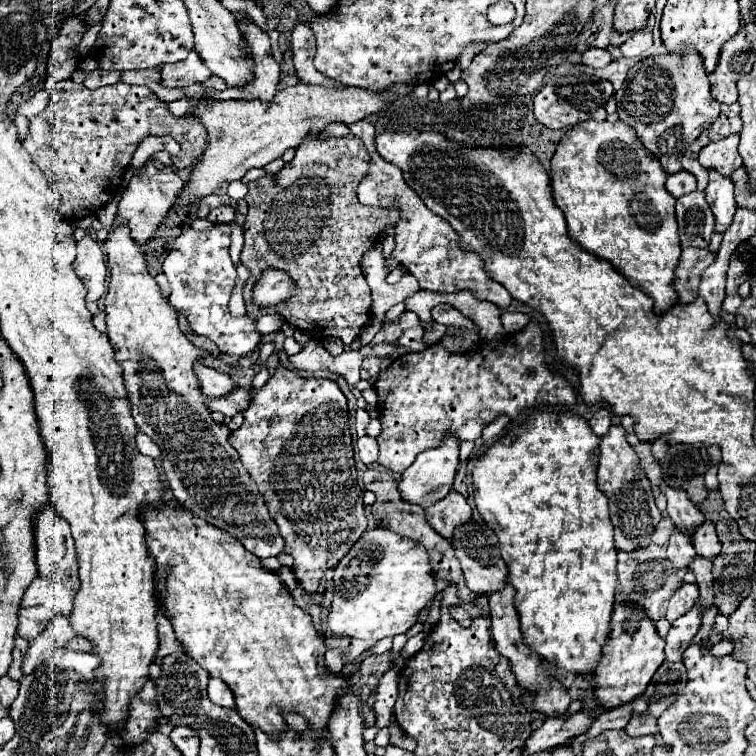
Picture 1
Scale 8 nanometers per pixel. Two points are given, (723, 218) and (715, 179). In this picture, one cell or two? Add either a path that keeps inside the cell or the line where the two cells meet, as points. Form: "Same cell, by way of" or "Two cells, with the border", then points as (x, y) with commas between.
Same cell, by way of (723, 196)

